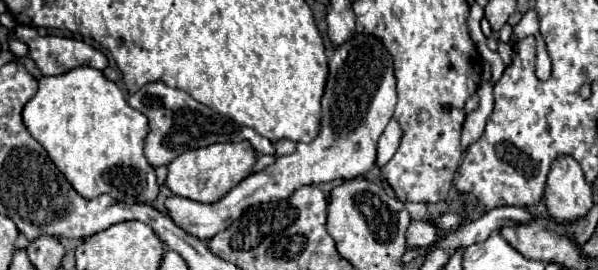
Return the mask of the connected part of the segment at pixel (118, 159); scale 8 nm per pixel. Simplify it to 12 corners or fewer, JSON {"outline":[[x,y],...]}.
{"outline":[[101,70],[41,76],[23,124],[87,200],[151,202],[147,118]]}

